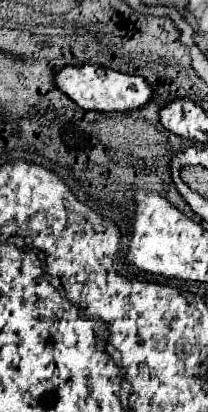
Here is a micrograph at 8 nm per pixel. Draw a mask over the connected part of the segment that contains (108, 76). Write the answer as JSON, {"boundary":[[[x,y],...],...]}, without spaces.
{"boundary":[[[66,65],[54,73],[54,87],[68,95],[78,107],[92,111],[96,107],[100,107],[98,111],[132,111],[152,97],[152,89],[142,77],[124,75],[100,65]]]}

